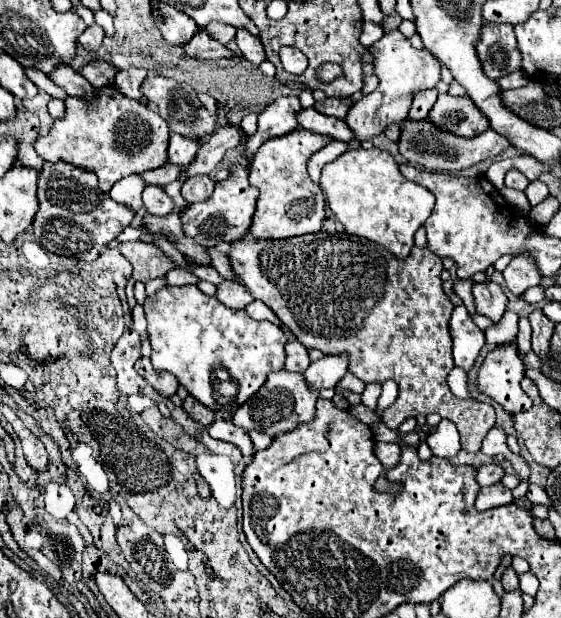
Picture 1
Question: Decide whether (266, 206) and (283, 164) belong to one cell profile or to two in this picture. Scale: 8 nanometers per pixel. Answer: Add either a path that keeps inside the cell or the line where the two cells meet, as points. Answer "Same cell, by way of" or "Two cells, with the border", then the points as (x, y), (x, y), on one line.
Same cell, by way of (280, 186)

